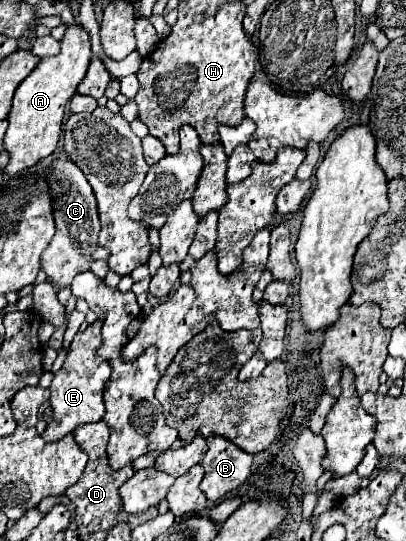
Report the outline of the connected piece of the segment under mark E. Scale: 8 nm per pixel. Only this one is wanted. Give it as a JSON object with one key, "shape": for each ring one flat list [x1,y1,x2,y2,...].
{"shape":[[101,321,91,323,85,331,79,331,75,339,71,341,69,355,63,363,63,367,55,373,53,383,49,387,51,391,51,407,53,407,53,421,47,425,43,439,47,443,59,441,67,433,73,433,83,423,95,423,101,421,105,415,103,405,103,385,107,383,107,377,111,375,111,367,107,361,99,361,95,357,95,349,101,345]]}

